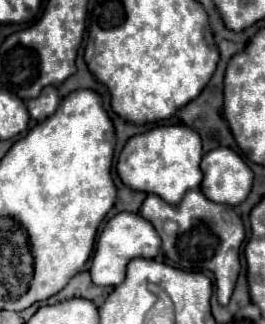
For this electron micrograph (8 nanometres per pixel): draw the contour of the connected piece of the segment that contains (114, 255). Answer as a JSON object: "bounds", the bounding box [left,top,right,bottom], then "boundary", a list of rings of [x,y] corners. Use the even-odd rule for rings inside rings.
{"bounds":[90,212,160,286],"boundary":[[[120,212],[106,222],[104,230],[98,236],[98,244],[90,266],[92,282],[98,286],[118,286],[124,282],[126,264],[132,258],[156,258],[158,252],[160,252],[160,238],[154,226],[150,226],[150,222],[146,222],[140,214]]]}

